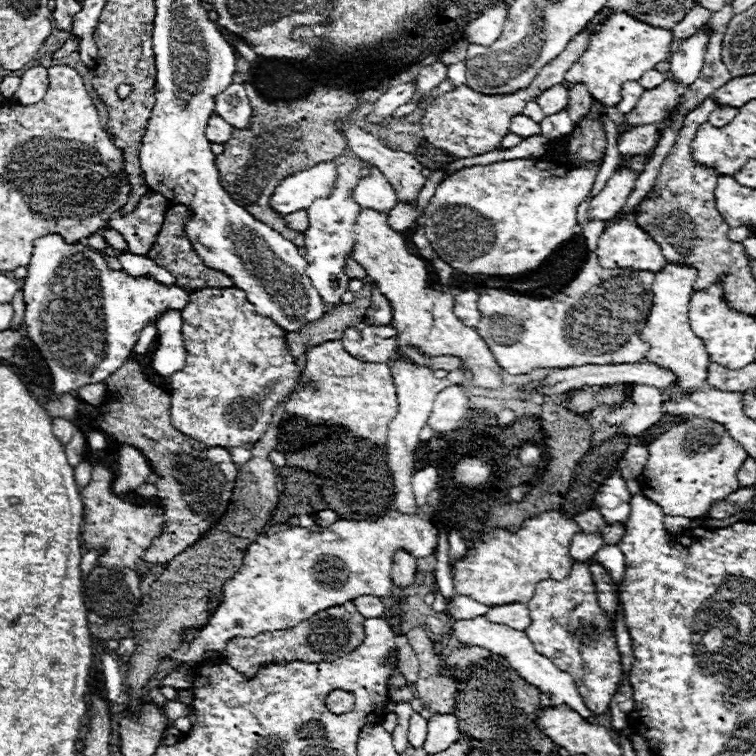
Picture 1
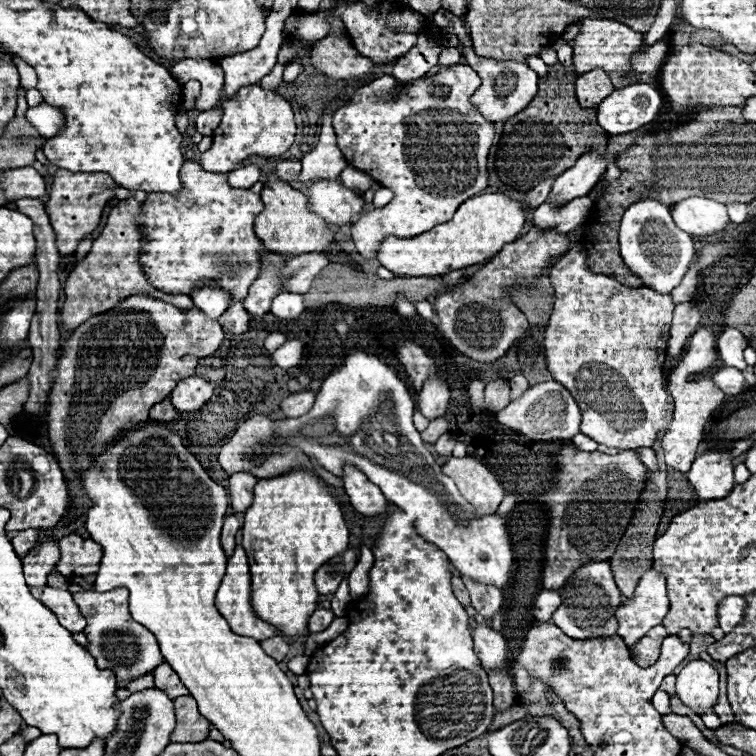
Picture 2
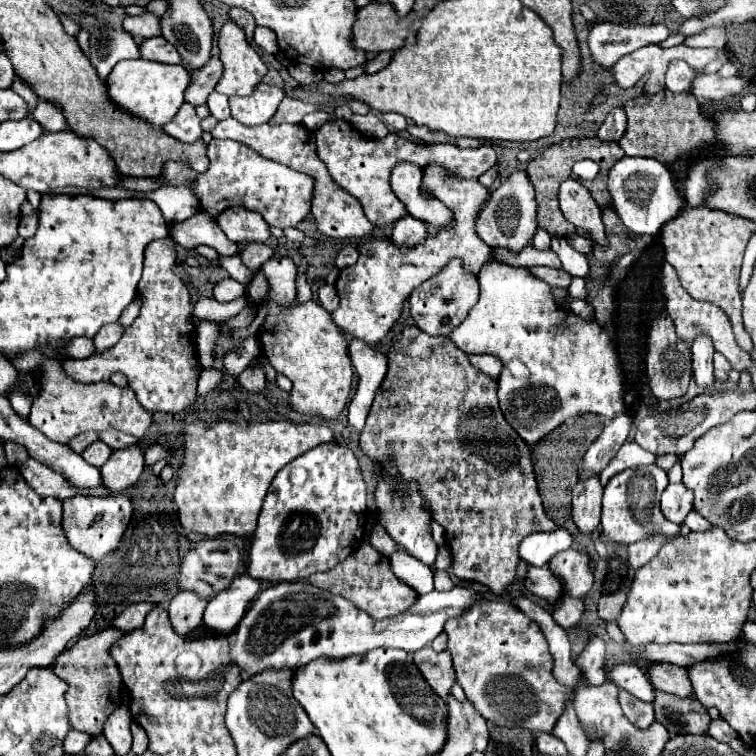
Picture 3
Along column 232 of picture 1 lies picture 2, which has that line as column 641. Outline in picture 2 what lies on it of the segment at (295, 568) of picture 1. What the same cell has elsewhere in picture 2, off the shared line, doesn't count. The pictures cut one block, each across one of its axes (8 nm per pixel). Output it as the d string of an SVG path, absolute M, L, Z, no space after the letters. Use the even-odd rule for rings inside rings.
M652 566L640 578L634 596L622 600L616 610L618 636L624 638L628 646L634 646L650 628L662 624L668 614L668 594L666 576L656 572Z

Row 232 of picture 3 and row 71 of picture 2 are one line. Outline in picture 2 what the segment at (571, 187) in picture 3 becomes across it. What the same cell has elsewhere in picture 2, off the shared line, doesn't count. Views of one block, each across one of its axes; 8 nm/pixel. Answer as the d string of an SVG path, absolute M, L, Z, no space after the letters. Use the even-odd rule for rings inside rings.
M602 68L584 72L576 78L576 96L584 108L598 106L613 91L614 86Z

